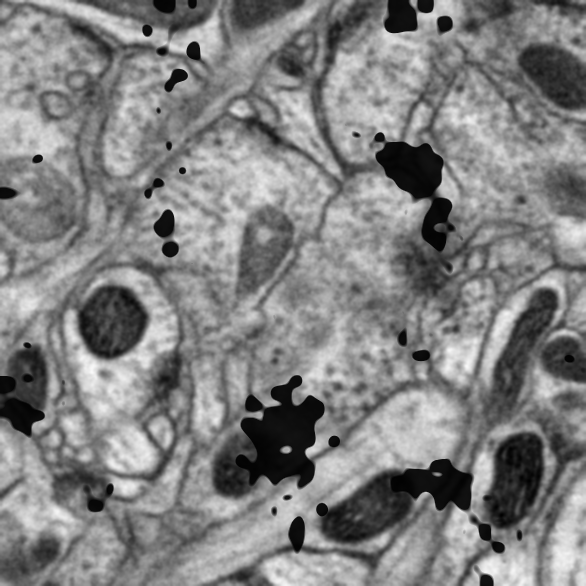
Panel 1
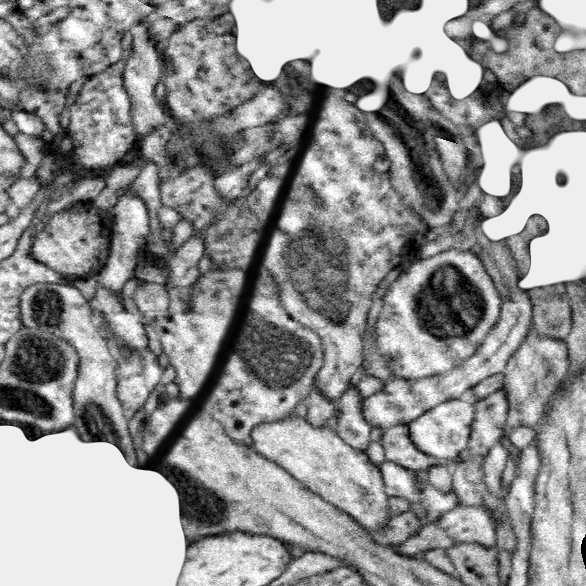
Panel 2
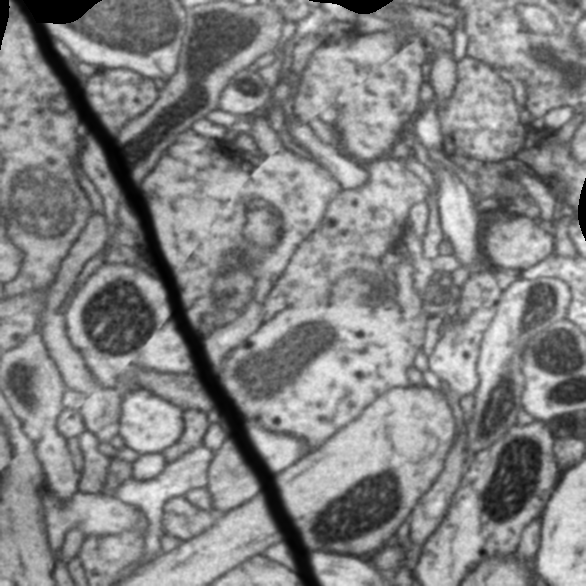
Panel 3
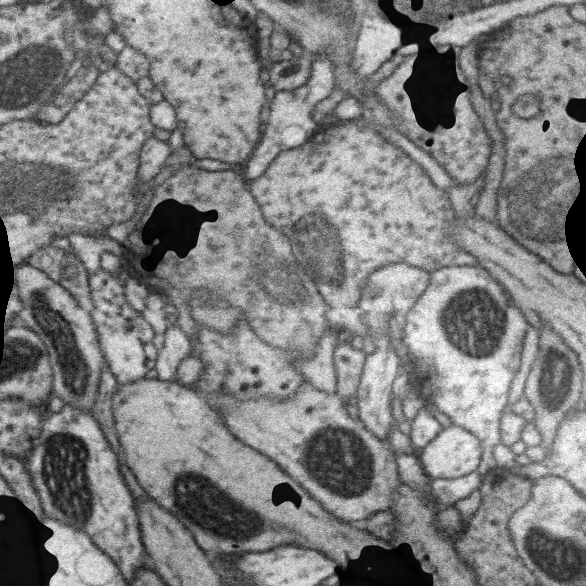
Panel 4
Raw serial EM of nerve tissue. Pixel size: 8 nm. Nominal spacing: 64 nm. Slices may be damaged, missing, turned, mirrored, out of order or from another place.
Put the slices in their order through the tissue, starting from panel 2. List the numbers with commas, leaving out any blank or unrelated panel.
2, 3, 1, 4

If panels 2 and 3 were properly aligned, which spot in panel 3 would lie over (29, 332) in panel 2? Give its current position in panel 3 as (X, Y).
(559, 325)

